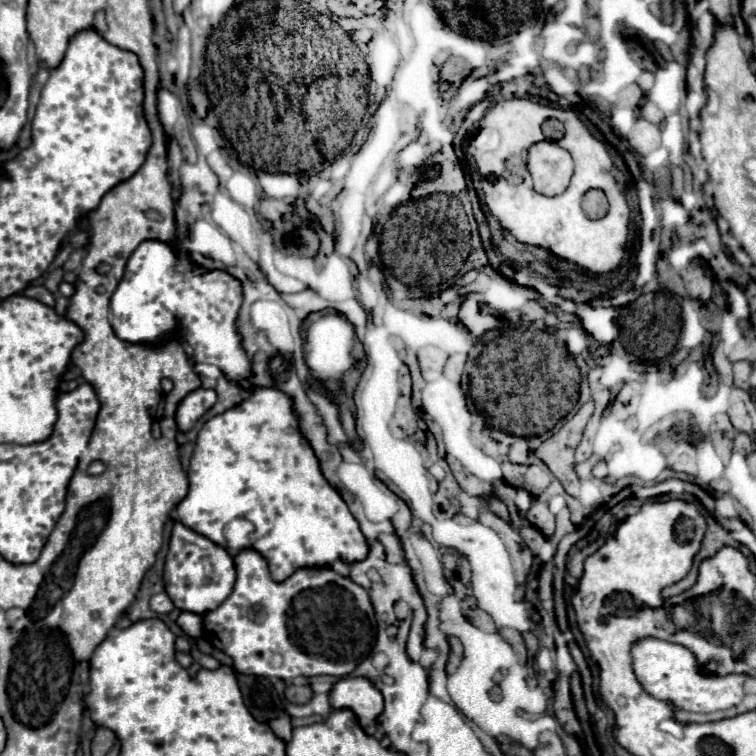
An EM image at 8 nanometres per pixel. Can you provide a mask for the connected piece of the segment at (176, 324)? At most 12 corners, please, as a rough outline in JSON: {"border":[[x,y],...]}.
{"border":[[148,240],[110,298],[116,336],[180,330],[234,382],[240,282]]}

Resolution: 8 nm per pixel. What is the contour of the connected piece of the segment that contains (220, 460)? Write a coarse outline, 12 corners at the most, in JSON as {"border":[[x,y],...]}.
{"border":[[280,390],[210,418],[178,520],[276,582],[368,544]]}

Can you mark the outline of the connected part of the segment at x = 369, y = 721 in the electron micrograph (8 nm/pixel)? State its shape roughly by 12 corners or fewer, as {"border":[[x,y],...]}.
{"border":[[340,678],[332,710],[352,708],[368,736],[382,694],[368,678]]}

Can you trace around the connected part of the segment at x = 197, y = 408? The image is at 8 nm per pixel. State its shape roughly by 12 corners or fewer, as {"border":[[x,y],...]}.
{"border":[[198,388],[180,402],[176,424],[188,432],[216,404],[214,390]]}

